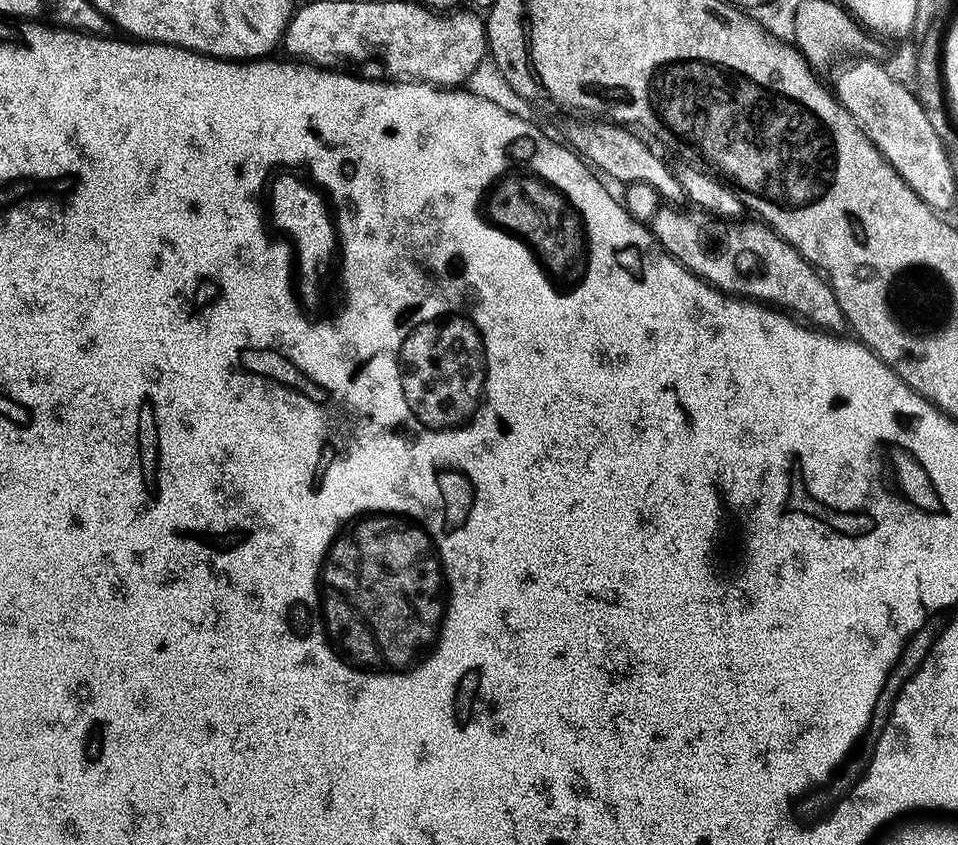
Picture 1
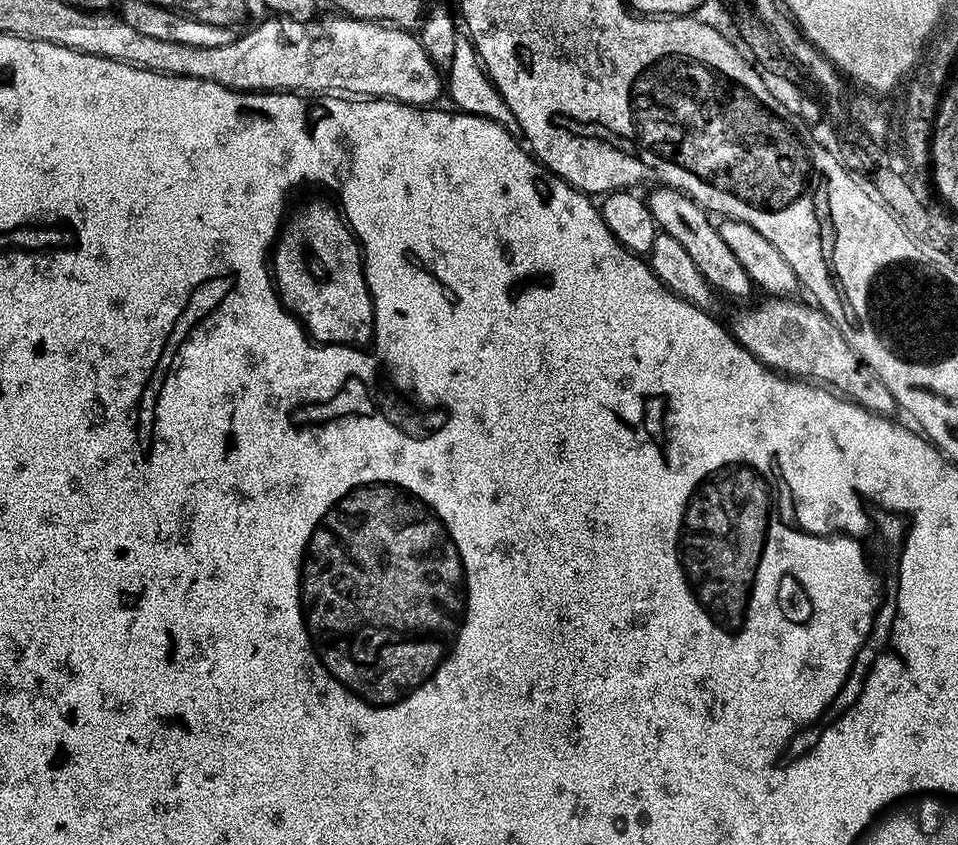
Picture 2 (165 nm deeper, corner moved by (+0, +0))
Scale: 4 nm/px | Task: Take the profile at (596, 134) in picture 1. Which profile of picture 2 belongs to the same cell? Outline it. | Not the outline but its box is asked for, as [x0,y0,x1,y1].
[646,186,754,296]

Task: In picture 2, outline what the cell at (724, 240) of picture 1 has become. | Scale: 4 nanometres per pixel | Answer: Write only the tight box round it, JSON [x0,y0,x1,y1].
[730,295,898,414]

